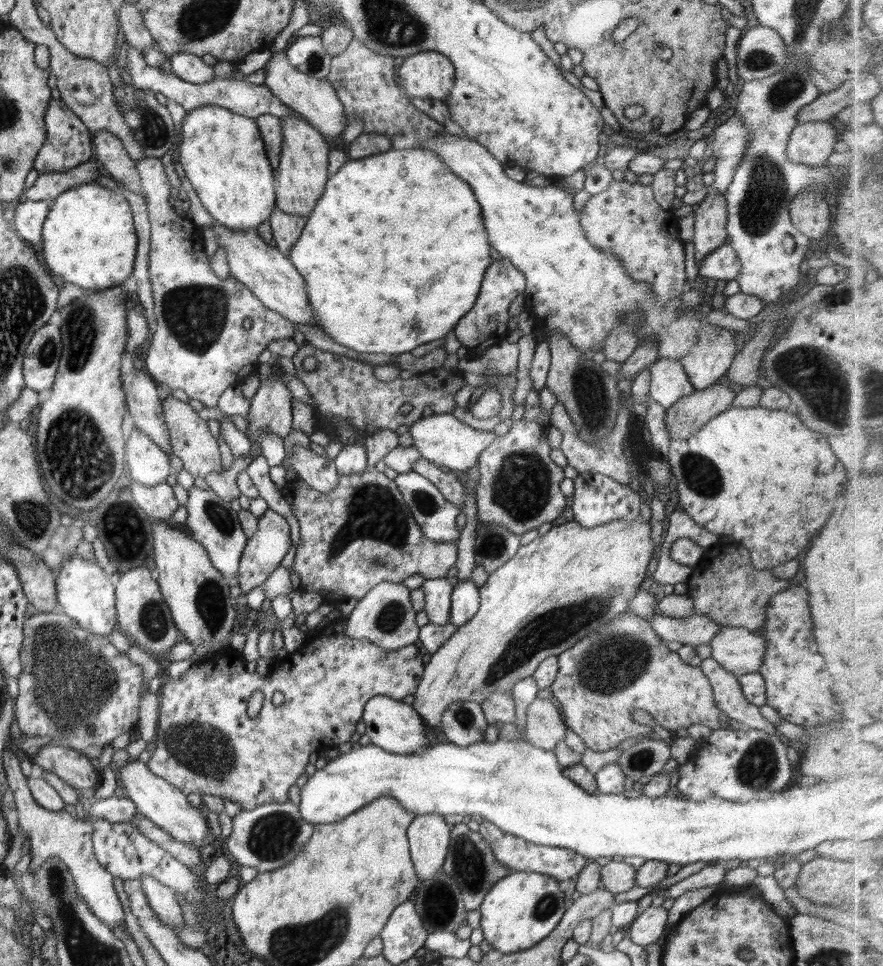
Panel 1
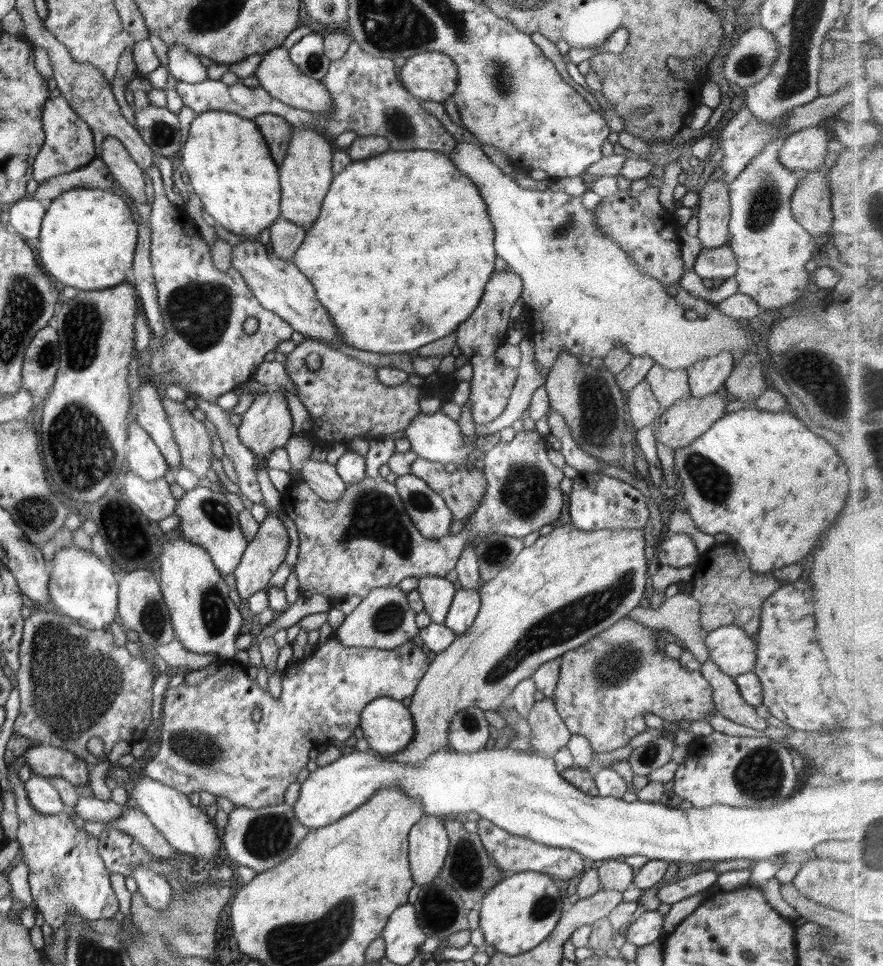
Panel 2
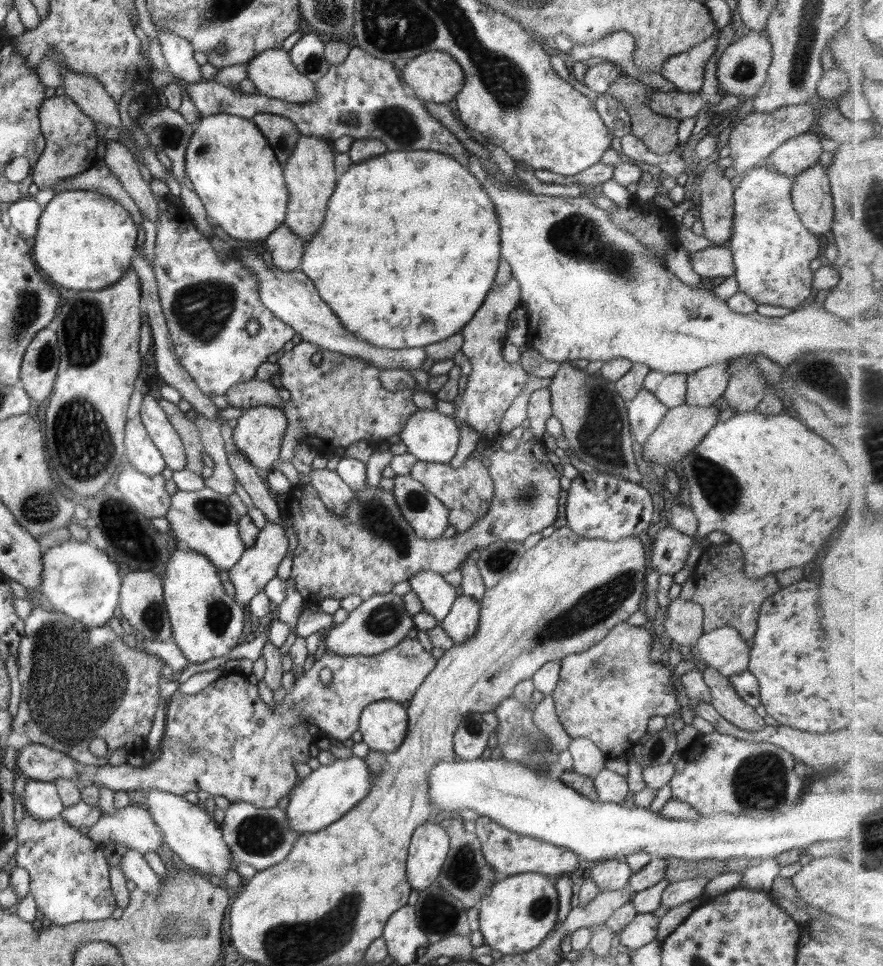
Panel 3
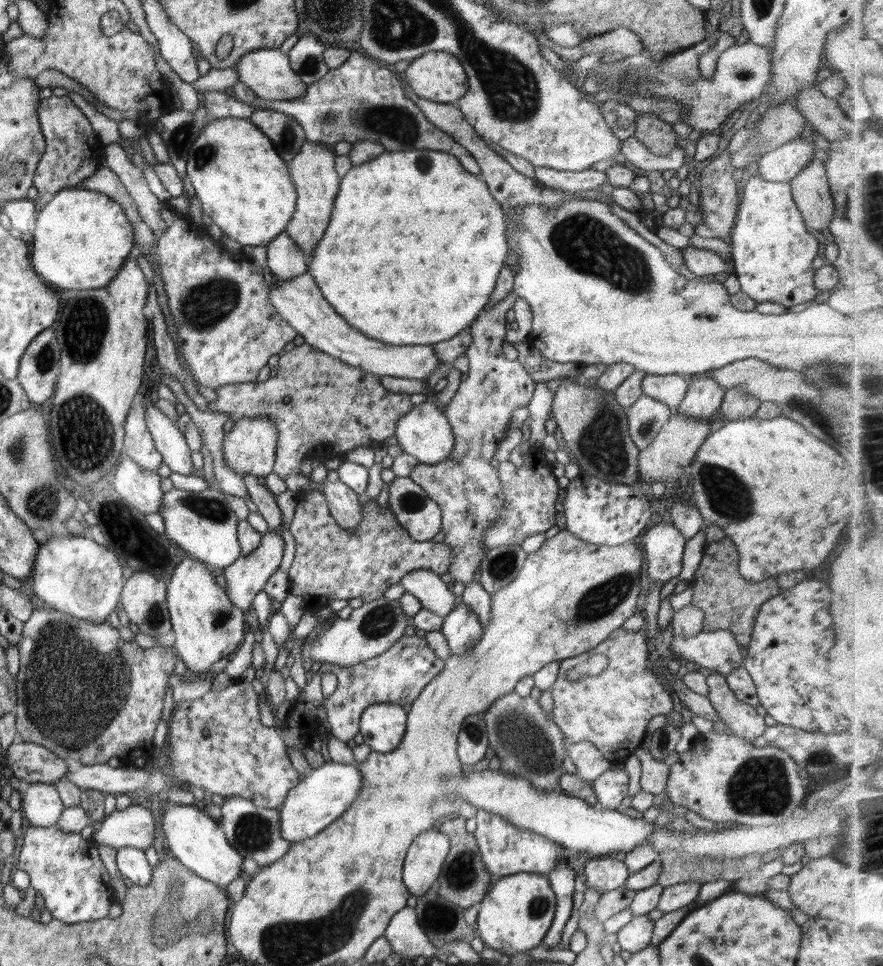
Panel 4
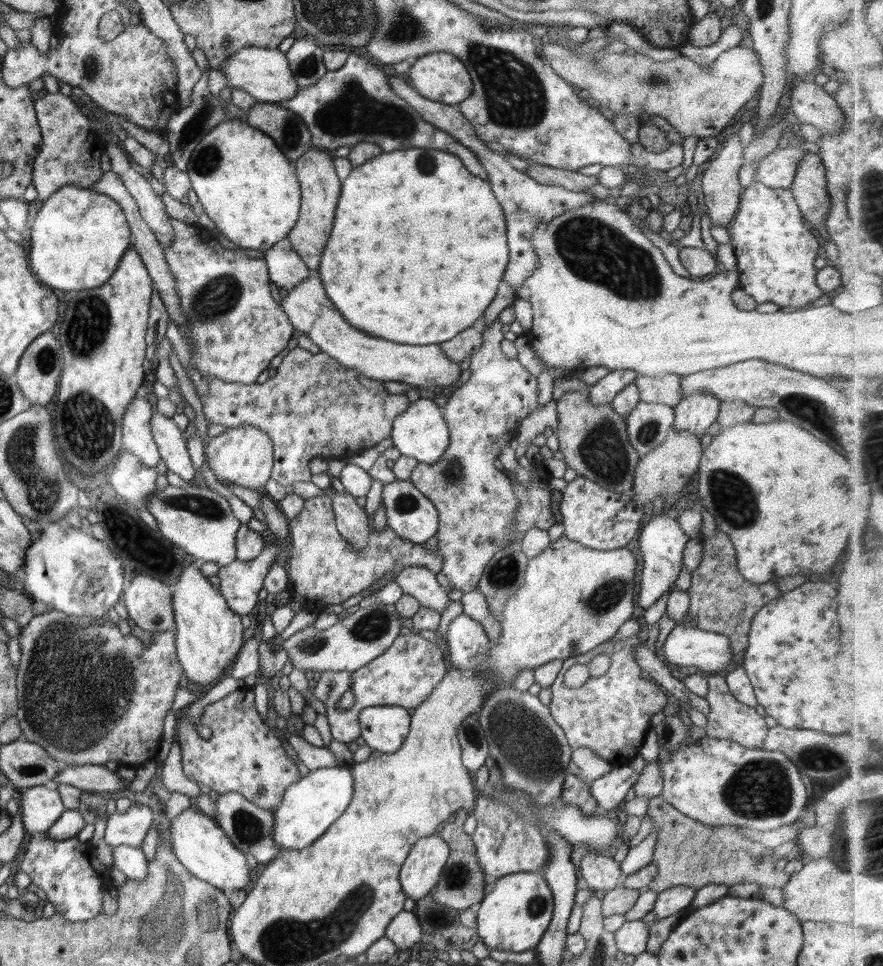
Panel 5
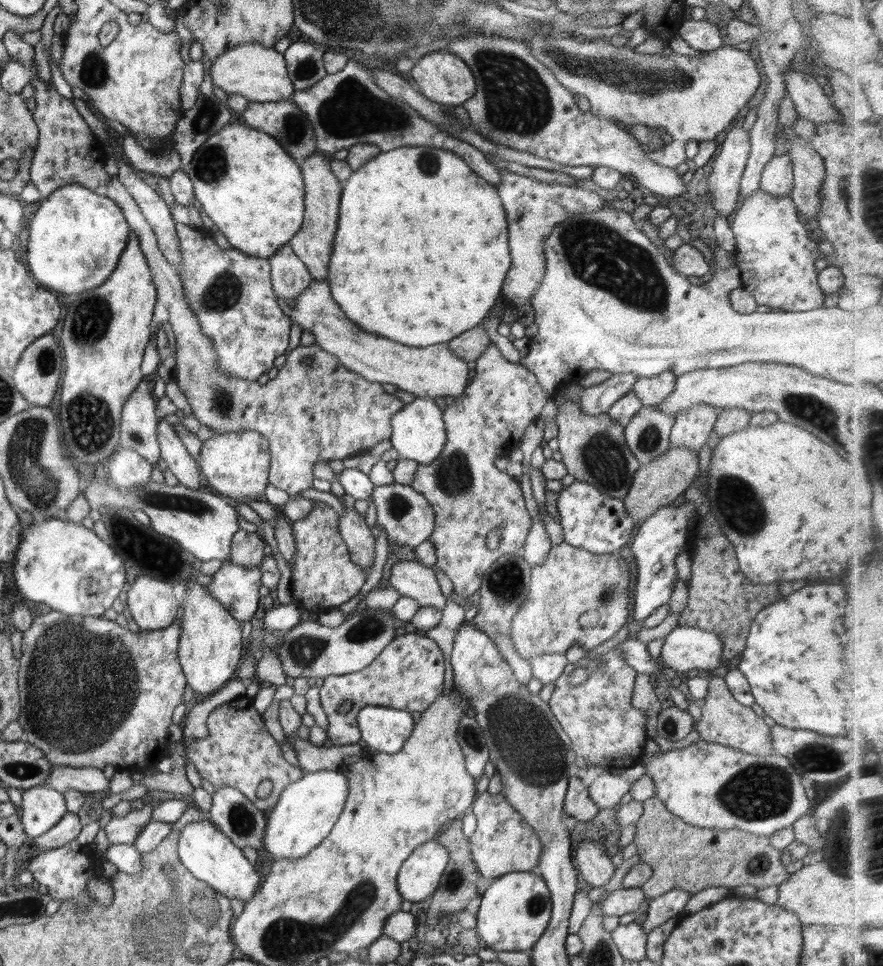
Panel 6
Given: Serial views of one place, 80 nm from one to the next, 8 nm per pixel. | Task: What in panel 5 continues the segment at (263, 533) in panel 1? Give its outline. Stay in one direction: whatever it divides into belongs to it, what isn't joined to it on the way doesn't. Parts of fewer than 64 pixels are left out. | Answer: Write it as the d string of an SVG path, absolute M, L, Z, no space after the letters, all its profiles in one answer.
M276 542L264 543L260 555L254 557L254 560L236 560L228 566L220 567L217 574L220 577L219 591L226 599L230 611L238 615L248 615L255 611L264 578L270 566L276 564L280 548L282 550Z

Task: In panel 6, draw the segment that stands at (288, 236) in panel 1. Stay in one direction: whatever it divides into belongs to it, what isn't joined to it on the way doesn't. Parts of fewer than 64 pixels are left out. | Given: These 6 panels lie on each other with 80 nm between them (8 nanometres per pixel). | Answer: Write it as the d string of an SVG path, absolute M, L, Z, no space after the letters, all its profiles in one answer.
M289 242L268 260L271 264L271 283L277 298L294 301L313 281L306 265L296 256Z

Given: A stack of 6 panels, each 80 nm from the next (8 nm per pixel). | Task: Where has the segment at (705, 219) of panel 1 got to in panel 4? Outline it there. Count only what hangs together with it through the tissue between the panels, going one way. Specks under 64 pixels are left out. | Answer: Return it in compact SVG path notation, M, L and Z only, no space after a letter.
M724 151L701 171L699 200L706 215L704 224L728 240L737 220L738 194L741 187L735 181L731 154Z

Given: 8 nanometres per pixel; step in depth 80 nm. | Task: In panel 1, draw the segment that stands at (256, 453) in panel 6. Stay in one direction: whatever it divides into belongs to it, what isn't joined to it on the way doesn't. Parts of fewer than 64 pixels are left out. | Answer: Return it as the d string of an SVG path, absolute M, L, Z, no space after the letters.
M268 377L261 381L256 394L250 401L248 435L252 442L258 441L261 429L269 430L286 439L292 429L292 394L283 381Z

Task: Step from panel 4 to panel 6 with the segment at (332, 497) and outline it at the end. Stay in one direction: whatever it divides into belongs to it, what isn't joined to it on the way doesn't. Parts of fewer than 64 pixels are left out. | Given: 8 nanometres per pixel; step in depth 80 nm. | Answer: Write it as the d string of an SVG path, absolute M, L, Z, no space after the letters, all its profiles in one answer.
M344 505L344 517L339 519L339 534L350 552L354 565L372 571L375 560L375 538L370 527L365 523L365 517L356 509L347 509Z

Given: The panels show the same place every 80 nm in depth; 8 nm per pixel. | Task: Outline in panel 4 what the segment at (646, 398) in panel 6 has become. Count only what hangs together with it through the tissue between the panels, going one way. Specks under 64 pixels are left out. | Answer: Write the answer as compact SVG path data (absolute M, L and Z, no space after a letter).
M686 374L644 375L641 382L641 391L644 396L662 402L662 404L674 410L687 393L688 378L689 375Z

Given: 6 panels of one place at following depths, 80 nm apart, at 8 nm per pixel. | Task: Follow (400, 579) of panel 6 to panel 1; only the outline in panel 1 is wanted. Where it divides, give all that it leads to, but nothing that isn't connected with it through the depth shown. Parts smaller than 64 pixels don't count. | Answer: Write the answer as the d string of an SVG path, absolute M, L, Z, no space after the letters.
M445 578L426 579L421 588L428 621L437 625L450 623L452 584Z

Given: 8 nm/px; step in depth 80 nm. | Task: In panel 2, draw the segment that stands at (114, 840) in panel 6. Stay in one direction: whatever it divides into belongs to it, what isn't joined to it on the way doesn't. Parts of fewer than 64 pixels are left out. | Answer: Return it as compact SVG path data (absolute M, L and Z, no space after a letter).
M130 803L127 811L124 816L116 818L114 822L84 821L84 829L94 838L98 838L107 828L115 828L124 834L129 834L148 852L166 859L181 853L168 844L164 835L148 820L144 812L141 812L132 803Z

